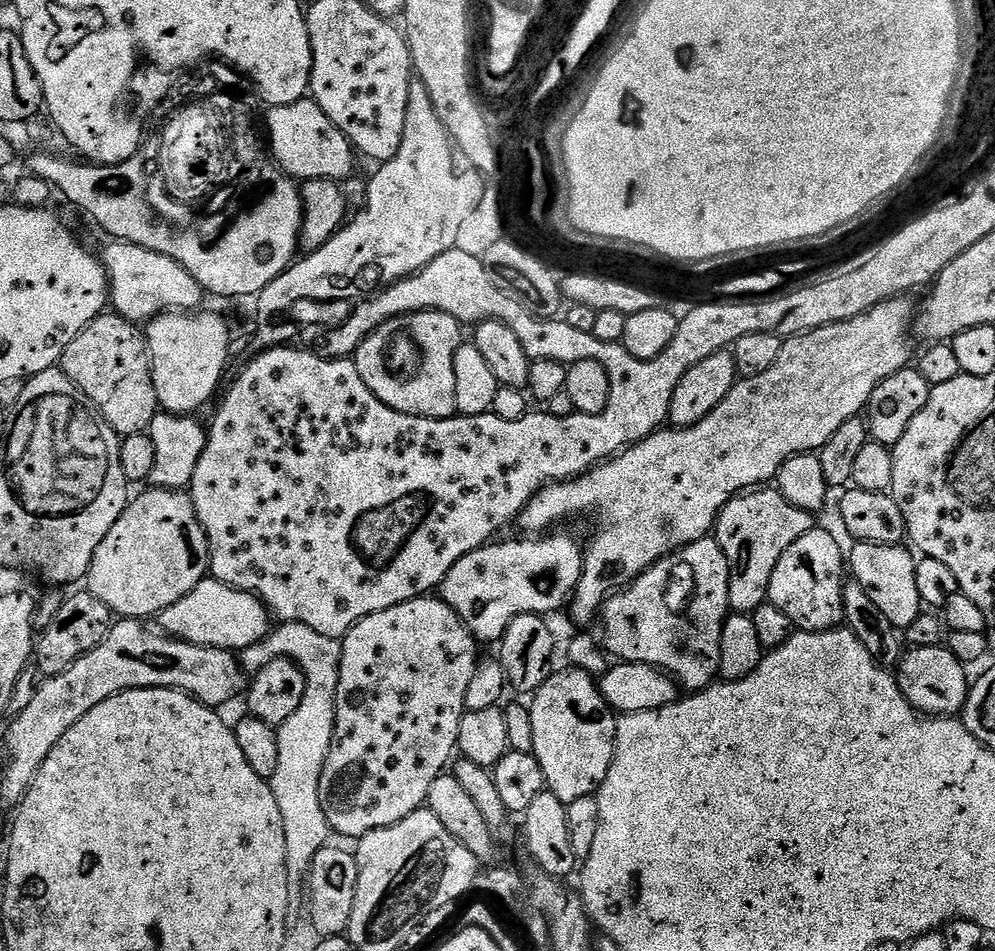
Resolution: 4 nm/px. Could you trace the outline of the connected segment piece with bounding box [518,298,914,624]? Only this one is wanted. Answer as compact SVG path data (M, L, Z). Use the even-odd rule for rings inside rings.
M911 299L887 300L870 310L866 310L866 314L858 314L858 318L850 318L846 322L834 322L816 328L813 332L801 332L798 336L787 337L782 346L782 354L778 354L778 362L774 362L774 366L770 366L770 370L765 370L762 374L737 379L736 385L730 390L730 394L726 394L726 398L722 398L722 402L718 402L718 406L714 410L710 410L710 414L706 414L706 418L702 418L688 428L665 427L663 430L647 436L644 440L639 440L636 444L625 448L623 452L604 461L603 464L596 465L591 472L583 472L581 476L575 476L573 480L552 482L549 483L548 487L543 488L520 511L518 524L525 528L525 533L544 534L555 529L552 528L555 524L564 524L567 520L578 519L579 516L589 516L590 519L596 520L594 540L585 549L585 572L582 574L580 584L576 588L576 595L572 597L570 605L570 613L572 612L573 618L580 624L590 623L595 616L597 619L598 613L603 609L608 597L627 588L629 584L633 584L640 577L640 573L645 572L650 566L654 566L663 556L669 556L670 553L676 552L679 548L684 548L687 544L705 539L715 529L716 519L719 518L720 512L735 496L755 489L757 486L767 485L771 481L768 480L771 476L772 479L779 477L780 468L792 456L797 456L803 452L819 453L820 449L826 446L826 442L830 442L830 438L834 438L834 433L842 427L842 422L857 419L867 409L870 394L874 394L878 382L886 382L886 378L890 378L890 374L898 374L898 370L909 367L911 360L908 359L912 356L912 335L914 332L914 304L912 308L912 304L908 300Z

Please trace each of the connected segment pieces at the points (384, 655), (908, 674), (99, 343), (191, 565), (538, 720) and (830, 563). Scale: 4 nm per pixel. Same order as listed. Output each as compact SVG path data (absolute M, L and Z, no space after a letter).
M432 594L419 596L416 600L407 600L398 606L390 606L390 610L370 614L359 620L344 636L340 645L340 677L336 695L334 738L320 779L320 797L324 803L324 813L328 819L329 829L335 835L337 832L340 836L359 838L370 834L370 830L394 826L394 822L402 822L402 818L425 807L430 794L430 786L434 786L436 779L447 769L444 767L447 766L448 759L450 759L450 764L458 748L458 726L462 726L462 718L466 711L464 707L466 690L470 687L470 678L474 678L474 670L478 663L476 647L478 647L476 637L458 618L458 614L454 614L454 610L445 600Z
M948 646L909 647L898 664L898 679L902 694L926 716L956 718L963 713L970 687L968 672L969 669L960 663Z
M101 314L97 320L90 321L84 327L82 334L78 334L70 346L66 346L59 367L72 379L74 387L91 400L104 423L110 425L117 434L126 437L139 432L147 433L150 422L156 417L158 405L152 381L152 357L148 355L148 337L139 323L124 316Z
M152 488L140 497L133 499L123 514L110 526L110 534L102 538L102 546L92 559L86 577L87 591L93 592L98 599L106 602L106 606L113 614L120 618L148 618L159 617L166 606L174 606L178 598L186 598L198 582L202 582L209 575L208 536L200 519L195 512L191 495L184 490L170 488Z
M566 666L553 671L542 682L542 686L531 697L530 723L534 726L534 746L532 755L538 758L538 766L542 766L544 786L554 794L565 806L578 802L578 798L595 796L602 782L606 782L606 774L610 774L610 766L616 753L616 721L617 713L606 702L600 692L599 683L590 674L573 666Z
M814 526L806 534L802 534L802 538L798 538L798 542L794 542L794 546L790 546L790 550L786 550L786 554L782 554L782 558L778 558L778 566L774 566L774 578L770 578L770 586L768 587L767 603L778 606L778 610L782 610L786 614L786 618L790 618L790 622L799 631L802 632L829 632L832 628L841 627L845 623L844 608L843 608L843 590L846 581L846 552L845 549L840 549L840 544L827 532L826 529L820 526Z

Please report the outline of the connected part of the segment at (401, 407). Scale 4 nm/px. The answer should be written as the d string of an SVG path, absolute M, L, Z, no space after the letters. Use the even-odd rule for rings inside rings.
M415 312L387 320L358 345L354 363L362 381L386 406L407 415L445 420L457 415L454 402L454 356L462 343L462 326L450 314Z

